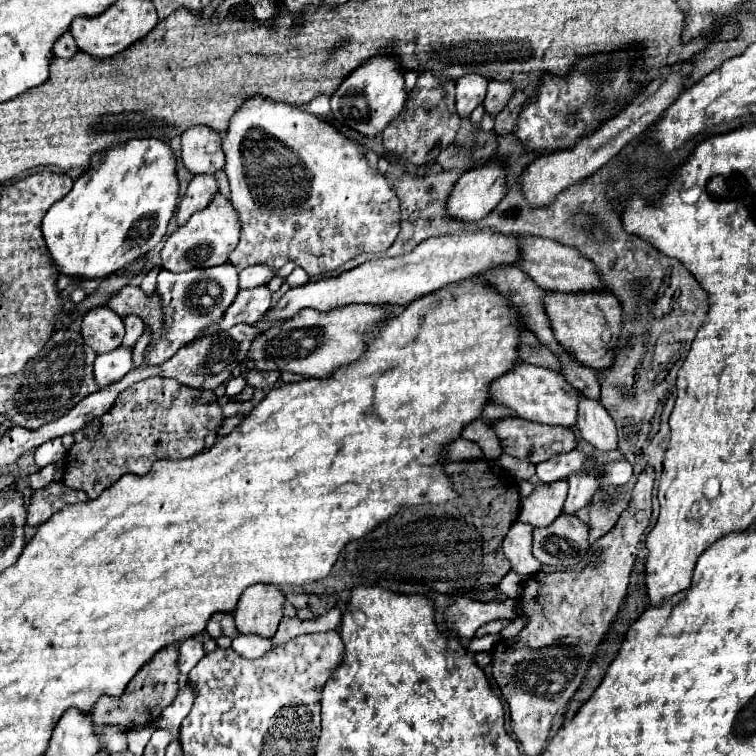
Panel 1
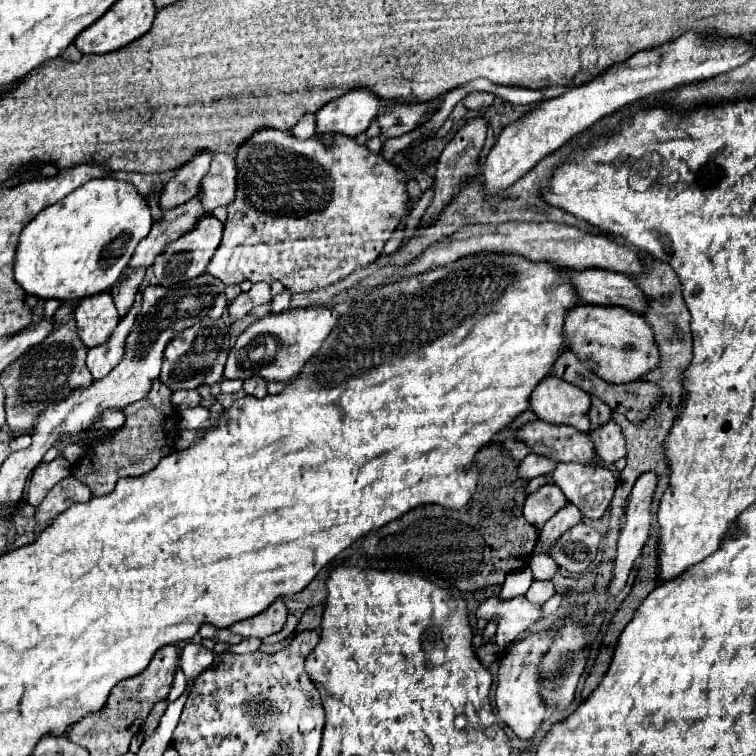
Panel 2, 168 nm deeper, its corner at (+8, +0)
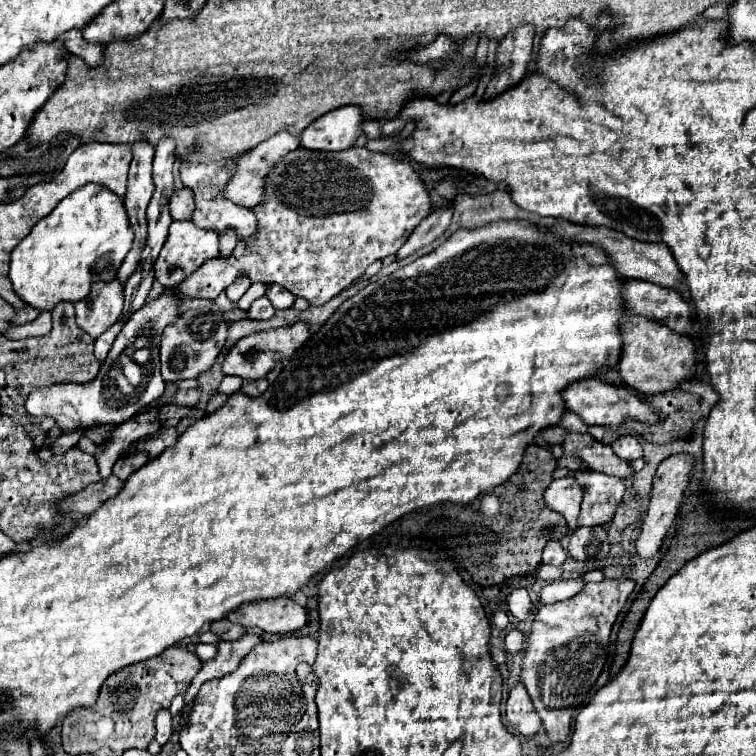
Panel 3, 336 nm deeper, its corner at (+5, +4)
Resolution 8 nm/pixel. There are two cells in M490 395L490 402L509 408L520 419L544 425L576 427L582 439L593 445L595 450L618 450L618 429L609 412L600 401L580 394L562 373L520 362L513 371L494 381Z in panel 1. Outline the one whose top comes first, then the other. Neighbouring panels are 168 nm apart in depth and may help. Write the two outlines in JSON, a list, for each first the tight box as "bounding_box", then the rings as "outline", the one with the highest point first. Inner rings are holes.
[{"bounding_box":[490,362,580,427],"outline":[[[520,362],[513,371],[494,381],[490,395],[490,402],[509,408],[520,419],[544,425],[576,427],[580,392],[568,383],[562,373]]]},{"bounding_box":[576,394,618,450],"outline":[[[580,394],[576,428],[582,439],[593,445],[595,450],[618,450],[617,426],[600,401]]]}]

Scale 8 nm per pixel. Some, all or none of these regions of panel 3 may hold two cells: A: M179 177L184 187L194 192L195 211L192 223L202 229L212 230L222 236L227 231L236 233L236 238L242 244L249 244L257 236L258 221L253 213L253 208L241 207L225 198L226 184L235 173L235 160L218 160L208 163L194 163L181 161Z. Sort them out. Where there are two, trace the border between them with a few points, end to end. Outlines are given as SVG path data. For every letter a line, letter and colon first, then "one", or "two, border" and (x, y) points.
A: one

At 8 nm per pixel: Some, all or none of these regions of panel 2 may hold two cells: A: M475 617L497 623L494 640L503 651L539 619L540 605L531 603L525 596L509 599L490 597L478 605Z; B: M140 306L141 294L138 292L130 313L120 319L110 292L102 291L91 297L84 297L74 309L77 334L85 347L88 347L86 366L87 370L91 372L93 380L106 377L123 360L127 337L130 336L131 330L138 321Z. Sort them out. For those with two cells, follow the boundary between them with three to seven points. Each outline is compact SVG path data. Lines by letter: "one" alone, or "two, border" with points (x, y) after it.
A: one
B: two, border (121, 319), (103, 344), (88, 348)

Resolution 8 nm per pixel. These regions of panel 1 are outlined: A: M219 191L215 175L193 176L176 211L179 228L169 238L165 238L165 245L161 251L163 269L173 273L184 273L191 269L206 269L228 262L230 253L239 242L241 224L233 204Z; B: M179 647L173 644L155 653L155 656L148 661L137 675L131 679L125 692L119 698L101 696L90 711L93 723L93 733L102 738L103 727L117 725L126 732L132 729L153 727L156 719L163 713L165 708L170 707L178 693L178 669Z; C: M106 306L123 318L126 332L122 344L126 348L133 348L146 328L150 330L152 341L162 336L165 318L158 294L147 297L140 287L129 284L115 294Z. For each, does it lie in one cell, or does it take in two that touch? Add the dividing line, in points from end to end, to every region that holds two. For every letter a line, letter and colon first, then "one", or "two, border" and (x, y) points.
A: two, border (218, 191), (205, 208), (199, 209), (179, 226)
B: one
C: two, border (123, 318), (127, 314), (133, 313), (142, 320), (146, 327)

